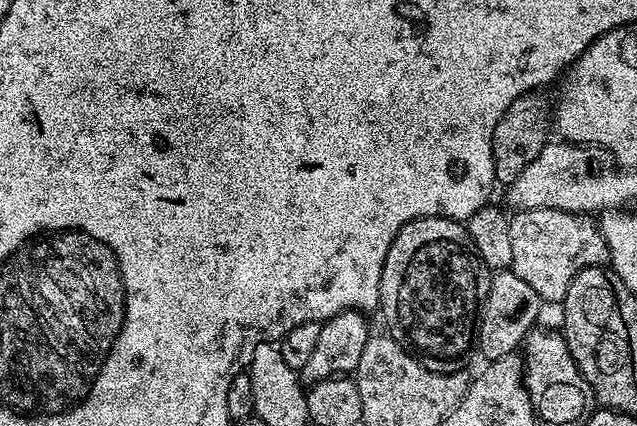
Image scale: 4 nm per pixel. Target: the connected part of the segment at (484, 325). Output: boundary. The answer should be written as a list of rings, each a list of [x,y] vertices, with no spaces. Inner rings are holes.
[[[499,270],[489,282],[489,294],[483,299],[483,308],[479,311],[479,343],[478,355],[490,362],[497,358],[505,358],[510,352],[518,353],[527,338],[527,333],[536,327],[541,301],[537,290],[528,286],[522,278],[510,270]]]

